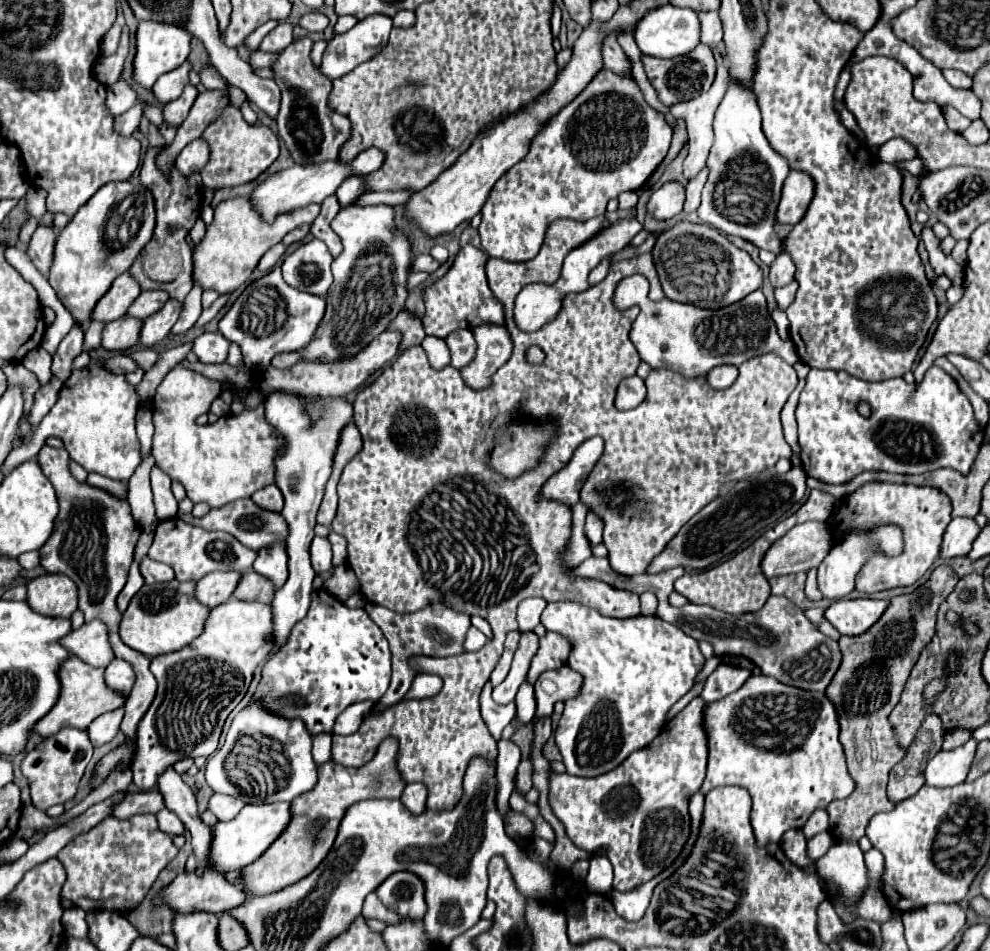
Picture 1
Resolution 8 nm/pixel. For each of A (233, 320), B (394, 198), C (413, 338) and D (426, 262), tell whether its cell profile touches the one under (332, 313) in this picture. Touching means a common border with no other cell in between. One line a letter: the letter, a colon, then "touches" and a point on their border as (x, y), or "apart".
A: touches (314, 331)
B: touches (371, 204)
C: touches (394, 317)
D: touches (409, 264)

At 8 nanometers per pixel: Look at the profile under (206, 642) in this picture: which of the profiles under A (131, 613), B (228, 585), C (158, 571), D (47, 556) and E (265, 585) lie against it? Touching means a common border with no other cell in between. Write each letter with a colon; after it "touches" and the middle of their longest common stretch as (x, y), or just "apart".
A: touches (189, 642)
B: touches (220, 604)
C: apart
D: touches (153, 698)
E: touches (251, 601)

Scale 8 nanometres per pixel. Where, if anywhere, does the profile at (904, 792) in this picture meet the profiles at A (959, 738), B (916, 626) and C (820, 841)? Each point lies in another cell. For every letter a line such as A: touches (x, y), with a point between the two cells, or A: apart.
A: touches (942, 740)
B: touches (888, 779)
C: apart

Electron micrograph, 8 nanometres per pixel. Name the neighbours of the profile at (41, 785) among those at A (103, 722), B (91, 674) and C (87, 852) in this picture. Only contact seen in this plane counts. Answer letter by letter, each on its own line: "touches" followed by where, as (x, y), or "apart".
A: touches (88, 738)
B: touches (64, 727)
C: apart

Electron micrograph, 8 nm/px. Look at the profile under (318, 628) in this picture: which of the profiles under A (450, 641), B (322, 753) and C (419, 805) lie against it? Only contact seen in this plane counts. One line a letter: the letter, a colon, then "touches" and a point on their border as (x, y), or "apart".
A: touches (388, 648)
B: touches (322, 733)
C: apart

